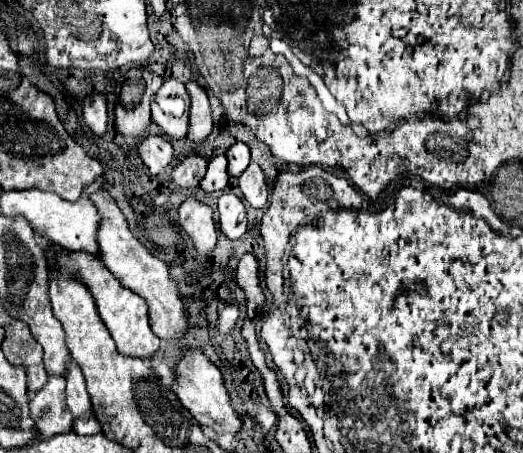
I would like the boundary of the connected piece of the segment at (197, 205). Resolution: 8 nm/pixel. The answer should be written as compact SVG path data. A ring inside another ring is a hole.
M187 198L179 206L179 224L193 240L199 256L209 256L217 242L217 230L213 222L213 210L197 198Z

